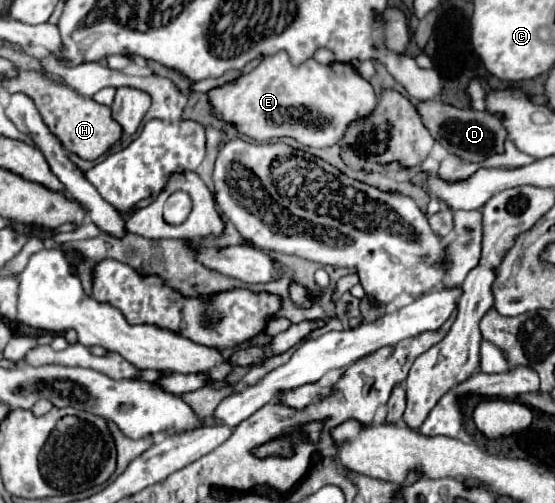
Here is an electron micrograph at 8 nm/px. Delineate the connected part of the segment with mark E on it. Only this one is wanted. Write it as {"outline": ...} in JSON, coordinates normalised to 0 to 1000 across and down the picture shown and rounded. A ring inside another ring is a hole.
{"outline":[[[515,103],[476,115],[450,147],[436,151],[422,167],[407,167],[407,171],[378,179],[375,191],[378,191],[378,203],[389,227],[400,239],[418,243],[422,250],[429,250],[436,266],[465,282],[483,282],[486,274],[523,270],[523,274],[533,274],[548,290],[569,290],[569,294],[587,294],[587,290],[605,286],[613,278],[613,266],[620,266],[620,250],[627,250],[627,243],[667,227],[677,211],[674,175],[631,127],[602,123],[602,127],[584,131],[584,127],[573,127],[566,115],[559,115],[555,123],[533,135],[523,123]]]}

